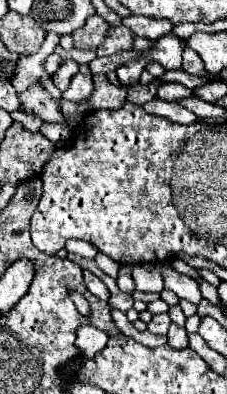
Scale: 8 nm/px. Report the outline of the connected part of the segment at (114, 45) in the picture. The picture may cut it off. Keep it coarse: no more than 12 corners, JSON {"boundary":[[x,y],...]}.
{"boundary":[[127,26],[111,28],[111,36],[97,48],[97,56],[130,50],[135,32]]}

